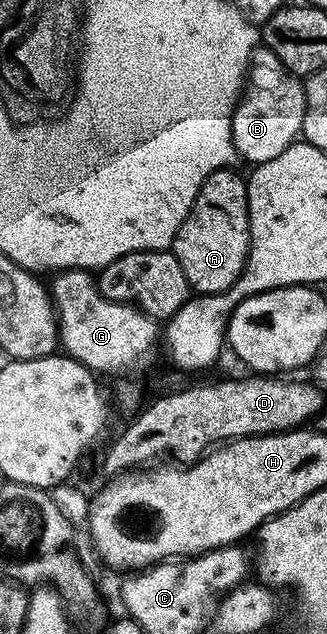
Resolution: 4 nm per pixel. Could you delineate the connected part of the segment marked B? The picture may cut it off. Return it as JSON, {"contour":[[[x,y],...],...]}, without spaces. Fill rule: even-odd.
{"contour":[[[258,46],[251,55],[248,93],[242,94],[231,117],[231,139],[236,154],[258,165],[283,153],[300,136],[304,121],[304,82],[285,69],[275,53]]]}

